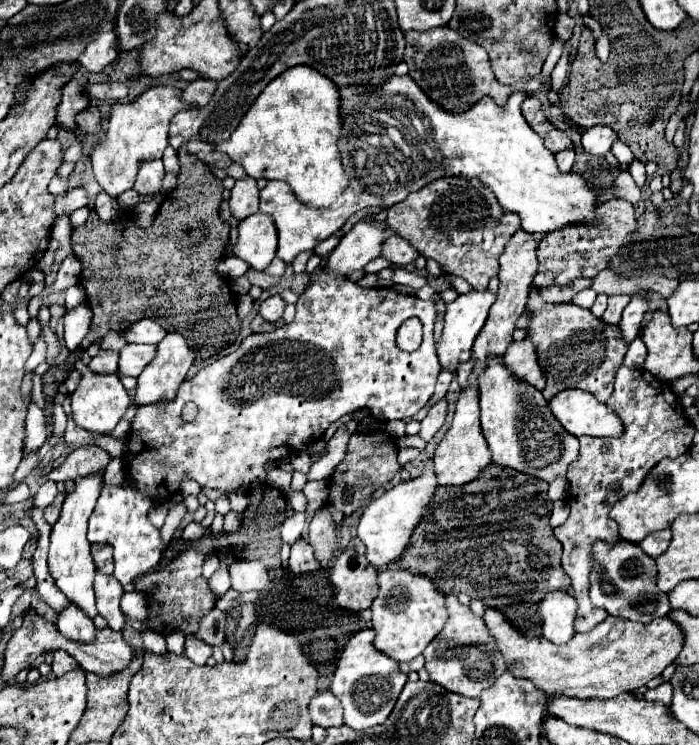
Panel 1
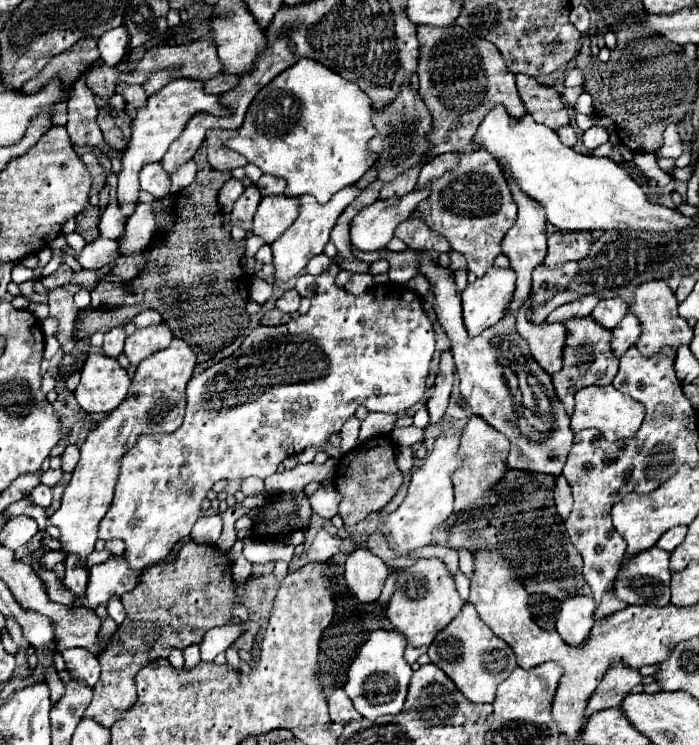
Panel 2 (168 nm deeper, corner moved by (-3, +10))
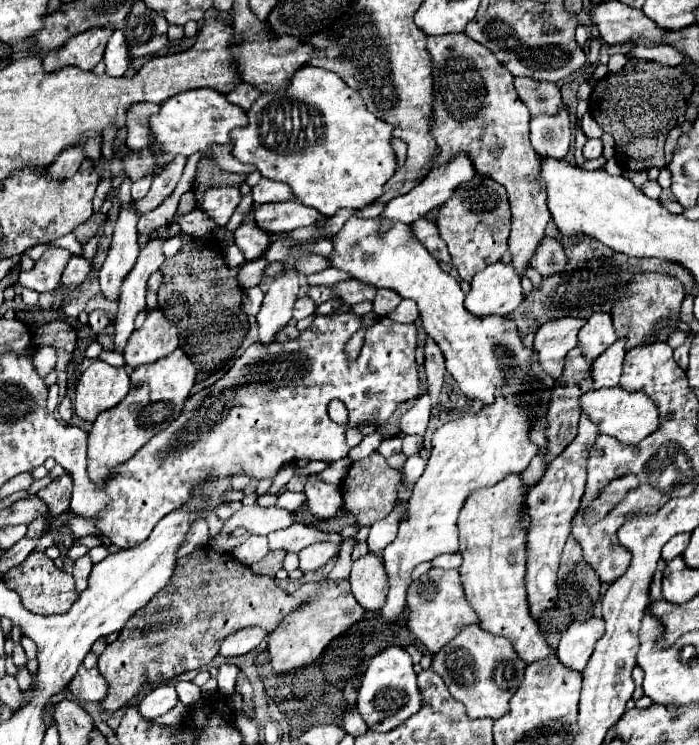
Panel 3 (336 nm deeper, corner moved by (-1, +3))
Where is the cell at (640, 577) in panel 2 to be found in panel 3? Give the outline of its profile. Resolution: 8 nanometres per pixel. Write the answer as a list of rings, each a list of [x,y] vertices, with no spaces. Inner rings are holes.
[[[659,560],[657,564],[657,572],[651,580],[651,586],[649,586],[649,602],[655,602],[661,598],[661,578],[663,578],[663,570],[665,570],[665,560]]]

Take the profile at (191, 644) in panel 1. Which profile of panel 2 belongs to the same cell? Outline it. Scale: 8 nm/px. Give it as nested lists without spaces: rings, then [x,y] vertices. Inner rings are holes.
[[[241,621],[237,625],[223,625],[223,627],[209,629],[199,645],[201,647],[201,661],[205,661],[205,663],[213,661],[219,653],[229,649],[235,643],[235,639],[239,635],[243,635],[245,631],[247,631],[247,621]]]

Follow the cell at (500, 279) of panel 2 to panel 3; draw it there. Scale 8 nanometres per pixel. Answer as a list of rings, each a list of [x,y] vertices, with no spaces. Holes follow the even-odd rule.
[[[491,264],[487,266],[483,272],[475,274],[475,278],[471,280],[471,292],[465,296],[465,308],[477,316],[507,316],[511,314],[519,304],[523,302],[523,290],[521,290],[521,278],[515,274],[513,264]]]

